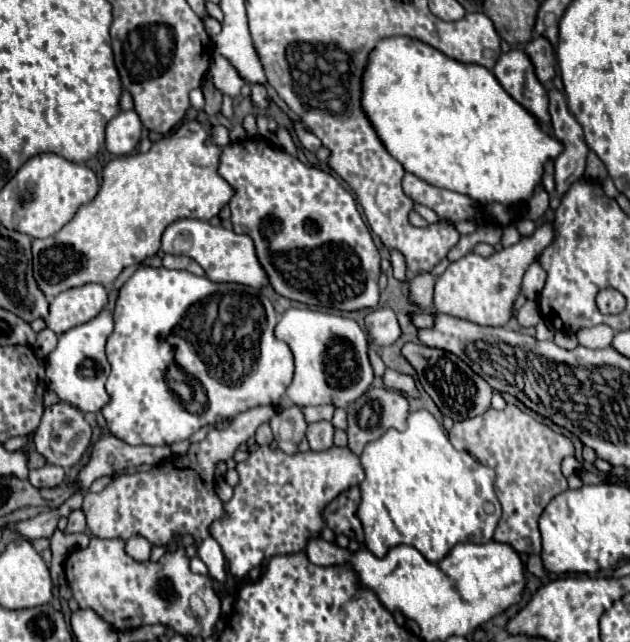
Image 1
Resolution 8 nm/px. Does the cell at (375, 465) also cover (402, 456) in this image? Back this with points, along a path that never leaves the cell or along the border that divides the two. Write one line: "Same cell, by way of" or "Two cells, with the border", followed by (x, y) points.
Same cell, by way of (388, 454)

